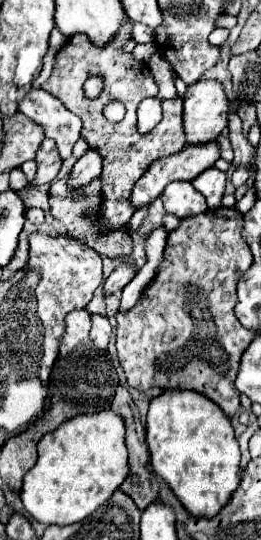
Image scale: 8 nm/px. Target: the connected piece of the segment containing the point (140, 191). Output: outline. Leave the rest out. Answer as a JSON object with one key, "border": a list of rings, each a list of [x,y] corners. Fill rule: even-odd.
{"border":[[[209,141],[209,145],[185,145],[181,153],[153,161],[153,165],[149,165],[149,169],[135,183],[131,193],[135,209],[159,197],[165,185],[171,181],[193,181],[201,171],[213,167],[219,157],[217,141]]]}

